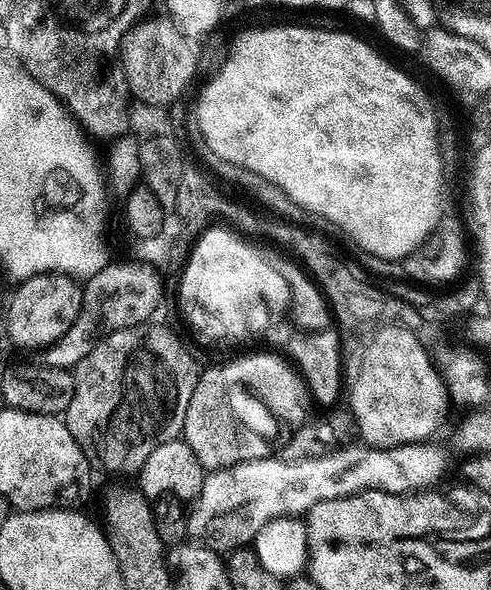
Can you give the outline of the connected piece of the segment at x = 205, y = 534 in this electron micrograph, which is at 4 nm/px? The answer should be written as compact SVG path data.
M428 441L412 442L402 446L383 448L364 444L342 445L332 452L314 458L288 459L284 456L270 456L240 462L222 470L210 470L203 480L203 488L197 493L187 510L187 534L193 540L208 540L210 543L232 548L245 548L253 537L272 518L304 516L317 503L327 499L345 498L360 490L381 490L385 494L412 494L436 487L445 474L445 454Z

